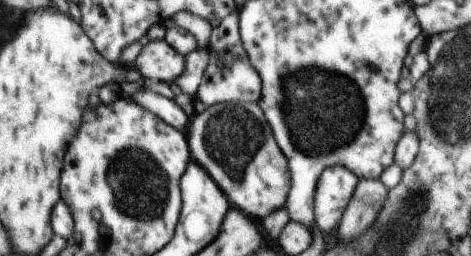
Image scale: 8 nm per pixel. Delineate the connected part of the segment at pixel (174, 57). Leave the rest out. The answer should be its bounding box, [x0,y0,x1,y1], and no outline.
[135,40,186,84]

